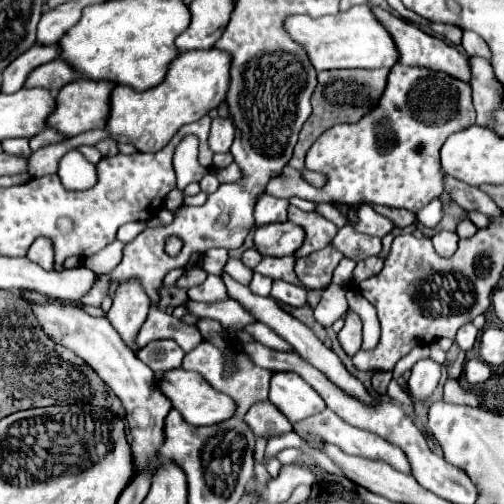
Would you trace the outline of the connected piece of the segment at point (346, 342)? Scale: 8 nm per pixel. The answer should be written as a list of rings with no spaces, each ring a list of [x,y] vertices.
[[[349,311],[345,315],[345,327],[339,331],[339,343],[347,355],[355,355],[361,347],[361,319],[357,313]]]

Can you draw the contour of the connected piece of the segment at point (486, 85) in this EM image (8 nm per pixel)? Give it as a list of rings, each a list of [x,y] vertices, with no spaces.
[[[471,57],[471,81],[473,89],[473,105],[477,111],[477,125],[487,127],[487,119],[491,119],[491,111],[499,109],[499,103],[503,99],[503,89],[499,81],[493,75],[493,67],[489,61],[481,57]]]

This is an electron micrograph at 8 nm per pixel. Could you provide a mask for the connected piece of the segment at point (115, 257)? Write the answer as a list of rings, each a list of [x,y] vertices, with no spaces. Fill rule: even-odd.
[[[115,239],[95,255],[85,258],[84,266],[96,274],[110,273],[120,263],[124,246],[121,241]]]

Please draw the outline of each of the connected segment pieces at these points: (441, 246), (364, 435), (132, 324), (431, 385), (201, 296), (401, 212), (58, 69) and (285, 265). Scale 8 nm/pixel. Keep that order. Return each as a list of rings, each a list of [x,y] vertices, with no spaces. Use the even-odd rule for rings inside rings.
[[[439,231],[439,233],[435,233],[431,237],[431,241],[433,241],[433,247],[435,247],[435,253],[447,257],[447,255],[451,255],[457,249],[459,237],[453,231]]]
[[[323,409],[319,415],[311,415],[311,417],[303,419],[303,421],[299,421],[299,423],[295,423],[293,429],[295,429],[299,435],[303,435],[303,433],[315,433],[315,435],[319,435],[323,441],[341,447],[341,449],[343,449],[345,453],[349,453],[349,455],[359,455],[359,457],[383,461],[383,463],[395,467],[395,469],[401,471],[401,473],[411,475],[409,459],[407,459],[407,455],[405,455],[399,447],[395,447],[393,443],[387,443],[385,439],[381,439],[381,437],[375,435],[375,433],[369,433],[369,431],[363,431],[363,429],[357,429],[357,427],[347,425],[347,423],[341,421],[331,409]]]
[[[137,281],[125,283],[115,291],[113,307],[107,313],[107,319],[121,339],[131,347],[131,351],[139,351],[139,347],[135,347],[135,335],[139,333],[139,327],[143,327],[147,313],[149,299]]]
[[[431,357],[421,359],[413,365],[411,375],[409,375],[409,389],[413,395],[413,401],[421,401],[431,397],[431,393],[435,391],[437,383],[441,377],[441,365],[437,365]]]
[[[209,275],[203,285],[187,289],[187,295],[191,301],[223,301],[227,299],[227,289],[219,275]]]
[[[371,205],[379,215],[391,219],[395,223],[395,227],[407,227],[415,223],[415,215],[407,209],[393,209],[393,207],[383,207],[383,205]]]
[[[55,59],[51,63],[45,63],[37,69],[33,69],[25,81],[25,87],[27,89],[41,87],[41,89],[57,93],[65,83],[69,83],[73,79],[77,79],[77,73],[67,63],[63,63],[63,59]],[[63,79],[67,79],[67,81],[63,81]]]
[[[289,255],[289,257],[263,257],[261,263],[253,269],[255,273],[261,273],[261,275],[267,275],[271,279],[283,279],[283,281],[289,281],[289,283],[295,283],[299,285],[297,277],[295,277],[295,255]]]

